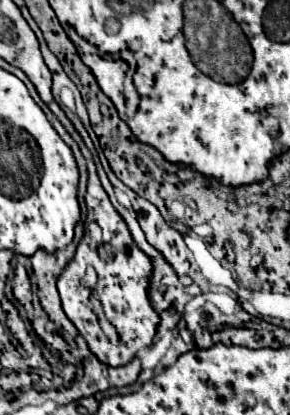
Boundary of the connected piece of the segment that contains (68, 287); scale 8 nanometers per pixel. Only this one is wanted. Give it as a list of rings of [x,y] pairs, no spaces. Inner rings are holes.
[[[89,152],[85,156],[89,158],[87,160],[89,182],[87,182],[87,194],[85,194],[85,202],[87,202],[85,234],[77,246],[73,260],[67,264],[67,268],[59,276],[57,290],[61,294],[65,314],[77,326],[79,334],[85,336],[91,352],[95,356],[99,356],[99,360],[103,360],[105,364],[123,366],[123,364],[131,362],[137,352],[141,352],[143,348],[149,348],[157,334],[157,326],[159,326],[161,318],[149,300],[153,262],[143,250],[139,250],[123,216],[113,208],[107,192],[103,190],[103,186],[99,182],[99,176],[97,176],[97,170],[95,170],[95,164],[93,164]],[[89,264],[97,270],[97,276],[99,276],[99,282],[95,286],[95,296],[103,302],[107,318],[113,322],[113,326],[119,332],[121,342],[117,346],[111,344],[109,338],[103,334],[97,314],[93,312],[93,306],[91,306],[91,290],[81,284],[83,272]]]

